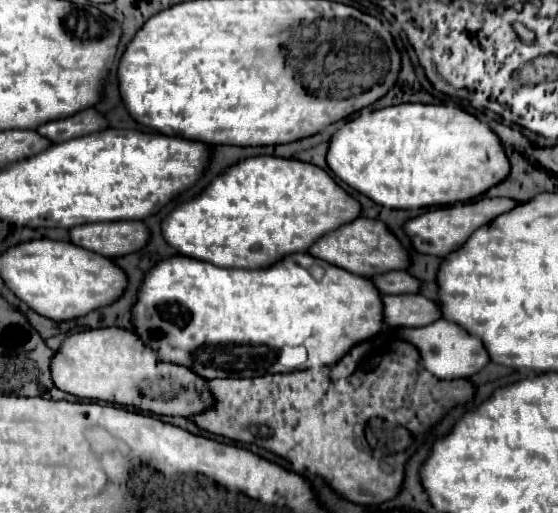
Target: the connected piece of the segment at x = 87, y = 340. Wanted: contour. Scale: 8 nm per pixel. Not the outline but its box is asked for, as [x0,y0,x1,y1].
[50,328,212,416]

